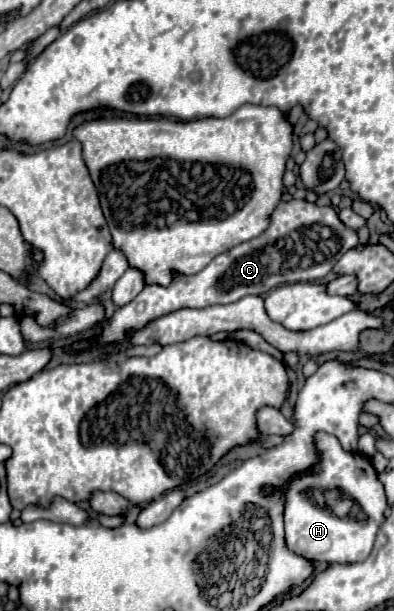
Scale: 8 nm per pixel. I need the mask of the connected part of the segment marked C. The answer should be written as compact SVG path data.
M304 199L278 203L270 215L268 229L260 237L214 257L202 271L194 275L174 273L170 285L166 287L154 283L146 285L134 301L122 305L110 317L110 321L100 331L100 341L124 341L128 339L128 331L140 329L152 319L184 307L228 305L246 295L268 293L282 283L318 281L328 275L336 261L358 243L358 233L340 221L334 207L318 207L316 203L308 203Z

